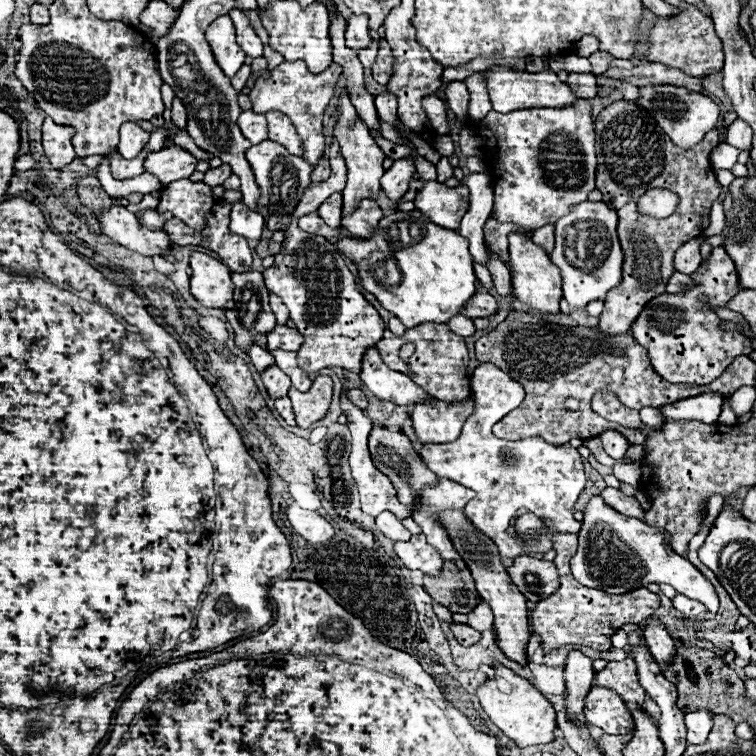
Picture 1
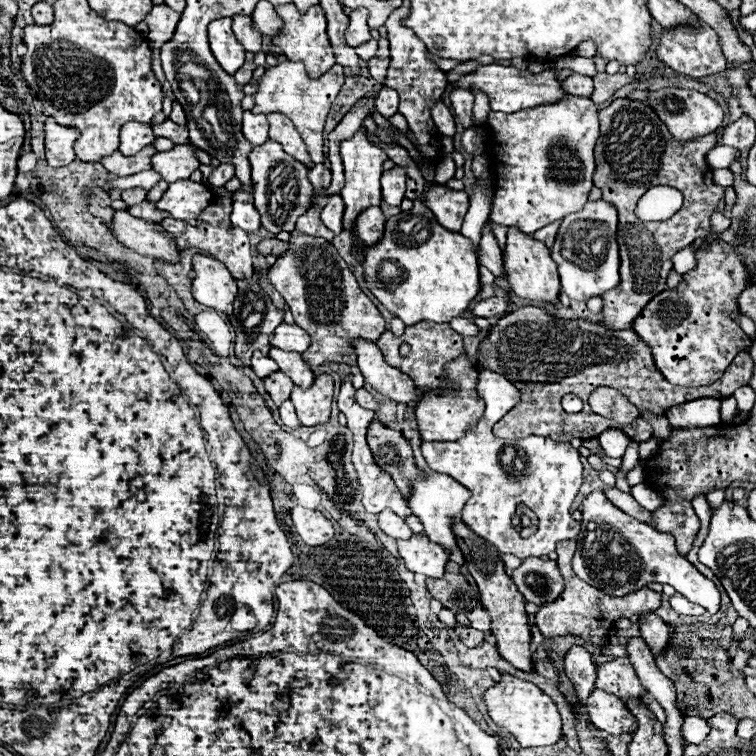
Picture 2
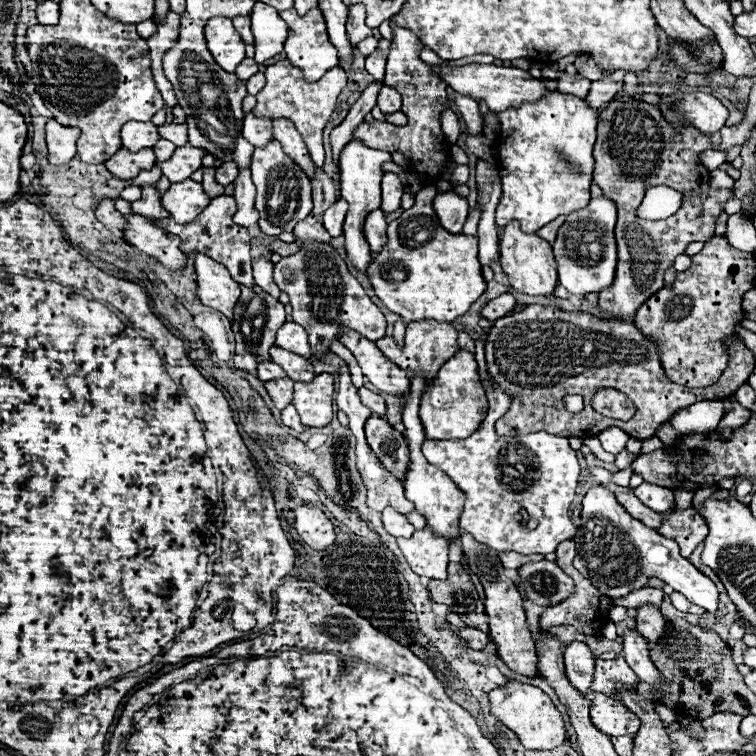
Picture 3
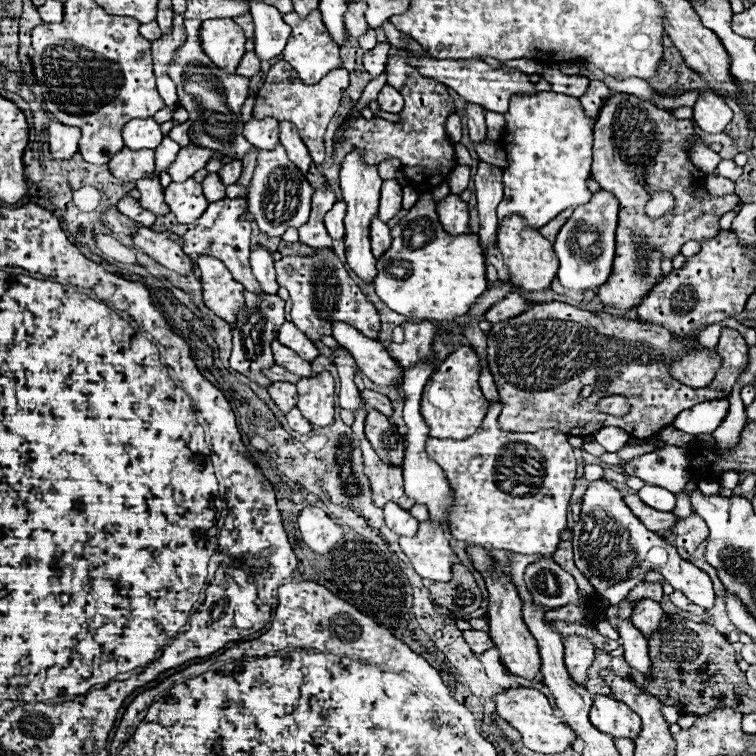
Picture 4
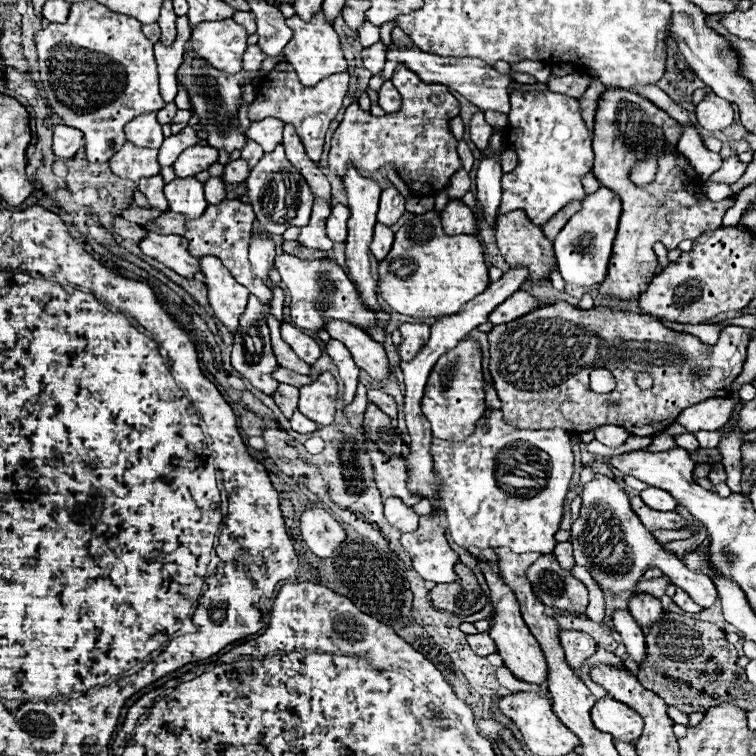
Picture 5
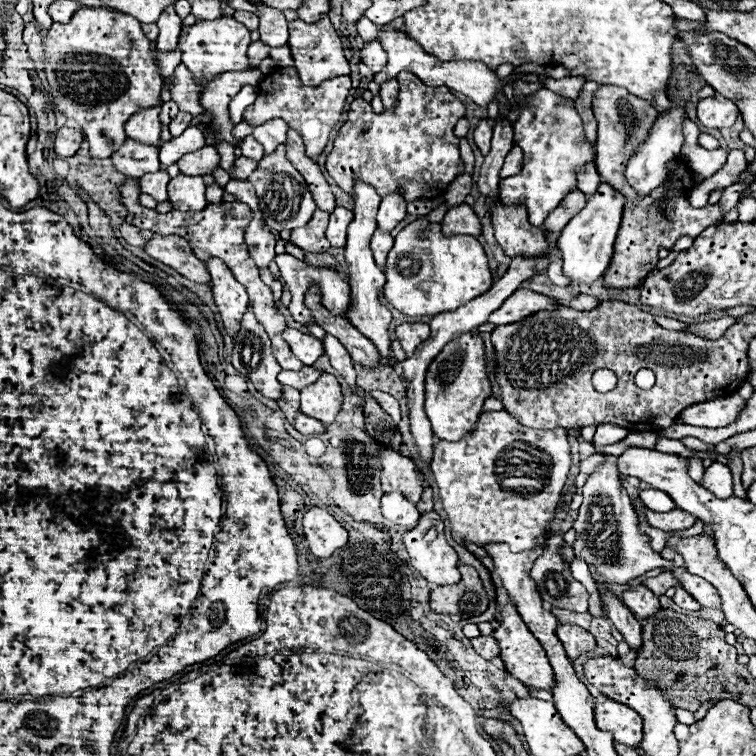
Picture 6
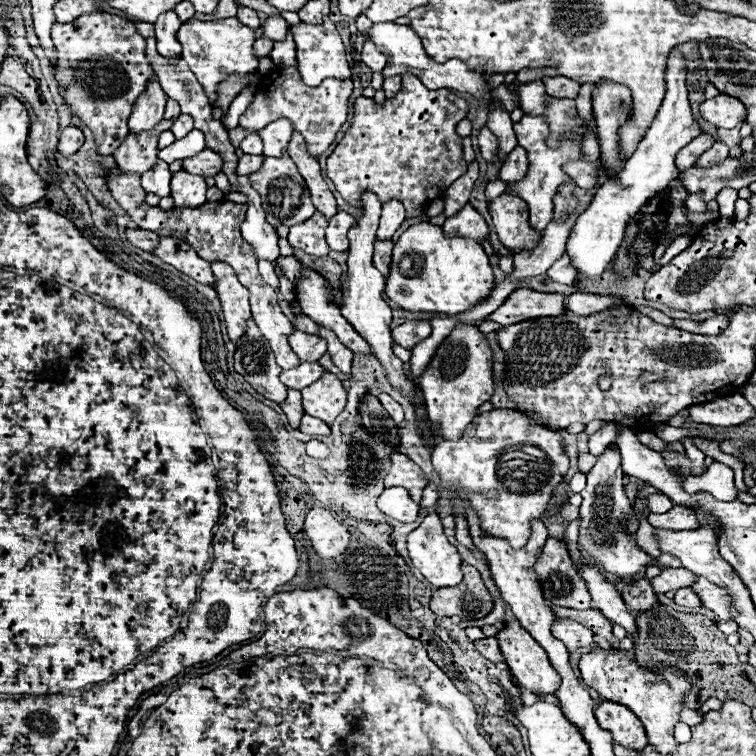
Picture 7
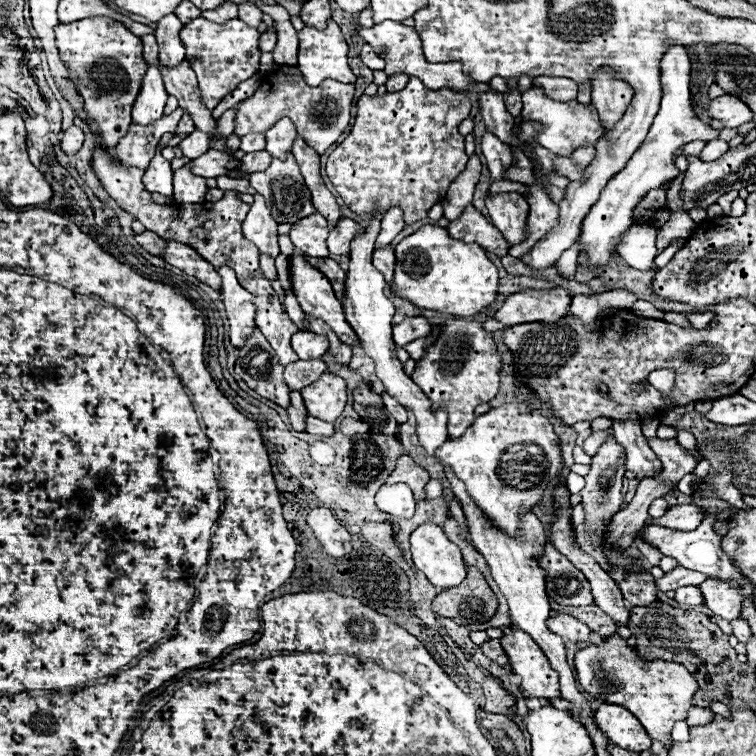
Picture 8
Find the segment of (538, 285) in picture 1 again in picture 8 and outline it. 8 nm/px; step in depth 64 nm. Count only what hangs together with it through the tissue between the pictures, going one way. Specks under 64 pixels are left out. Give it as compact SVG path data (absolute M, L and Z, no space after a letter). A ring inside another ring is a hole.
M502 192L486 196L486 208L490 212L492 224L504 234L504 238L514 246L524 240L524 226L528 218L528 202L518 192Z

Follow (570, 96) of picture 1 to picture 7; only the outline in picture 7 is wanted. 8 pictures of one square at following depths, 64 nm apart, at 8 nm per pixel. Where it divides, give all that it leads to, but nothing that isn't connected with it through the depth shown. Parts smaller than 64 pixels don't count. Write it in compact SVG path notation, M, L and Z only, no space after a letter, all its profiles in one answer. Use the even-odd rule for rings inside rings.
M382 22L382 24L374 24L374 28L370 28L366 32L366 38L372 40L378 50L382 54L386 54L388 64L382 70L384 78L388 76L396 76L396 74L414 74L422 80L422 84L430 90L440 90L440 88L448 88L448 90L456 90L456 92L468 92L472 96L476 96L478 100L482 100L486 96L486 86L488 80L480 74L480 72L472 72L468 70L468 66L462 60L448 60L444 64L438 64L434 60L430 60L424 52L422 42L418 40L418 34L410 28L410 26L402 26L396 22Z

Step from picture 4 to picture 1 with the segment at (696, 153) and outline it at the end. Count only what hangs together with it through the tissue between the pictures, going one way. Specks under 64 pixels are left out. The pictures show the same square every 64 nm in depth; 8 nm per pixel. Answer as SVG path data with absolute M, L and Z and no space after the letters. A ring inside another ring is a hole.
M722 142L722 144L718 144L718 148L714 148L712 150L712 166L718 170L718 168L732 168L734 164L736 164L736 160L738 160L738 154L740 154L740 150L738 148L734 148L734 146L730 146L730 144L726 144L726 142Z

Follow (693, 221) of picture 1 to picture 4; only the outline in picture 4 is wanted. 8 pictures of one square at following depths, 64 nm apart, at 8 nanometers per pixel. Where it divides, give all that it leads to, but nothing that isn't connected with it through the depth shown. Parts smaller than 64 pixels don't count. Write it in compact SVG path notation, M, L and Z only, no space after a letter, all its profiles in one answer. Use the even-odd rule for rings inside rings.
M612 94L600 108L600 114L594 124L594 164L592 164L592 178L608 192L612 192L620 200L620 214L618 214L618 230L616 230L616 258L612 264L612 274L598 290L598 298L612 308L630 310L648 294L654 284L662 278L660 260L662 256L674 258L680 252L682 244L688 240L704 240L716 236L720 232L718 220L722 214L732 210L740 200L736 194L728 194L722 198L714 198L704 188L704 172L700 172L692 160L688 158L688 142L698 142L694 134L692 120L676 120L670 112L656 108L652 102L642 100L632 94ZM646 170L646 182L638 184L638 176ZM650 192L670 192L674 196L674 210L660 218L646 216L644 208L650 200Z

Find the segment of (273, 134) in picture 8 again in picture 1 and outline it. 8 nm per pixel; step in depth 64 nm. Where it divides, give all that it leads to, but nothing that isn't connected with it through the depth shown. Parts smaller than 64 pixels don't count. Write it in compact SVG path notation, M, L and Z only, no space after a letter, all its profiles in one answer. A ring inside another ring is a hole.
M244 110L238 118L238 126L242 130L242 134L252 142L252 144L260 144L266 140L268 136L268 126L266 126L266 118L264 114L256 114L252 110Z

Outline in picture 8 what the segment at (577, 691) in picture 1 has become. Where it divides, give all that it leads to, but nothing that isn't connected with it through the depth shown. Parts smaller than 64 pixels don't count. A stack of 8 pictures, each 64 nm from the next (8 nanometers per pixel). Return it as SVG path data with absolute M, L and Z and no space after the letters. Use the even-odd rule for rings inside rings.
M554 612L548 618L548 628L564 640L588 640L590 634L590 628L584 622L580 622L570 614L560 614L560 612Z

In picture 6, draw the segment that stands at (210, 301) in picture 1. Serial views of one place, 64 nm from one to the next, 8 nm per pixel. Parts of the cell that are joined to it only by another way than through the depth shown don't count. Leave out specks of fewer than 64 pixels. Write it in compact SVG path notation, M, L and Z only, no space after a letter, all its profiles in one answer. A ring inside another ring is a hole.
M218 258L208 262L208 270L210 270L210 276L212 276L214 302L216 302L218 310L220 310L224 328L226 328L226 332L230 336L236 336L238 330L240 330L242 316L248 310L246 288L236 282L230 268Z

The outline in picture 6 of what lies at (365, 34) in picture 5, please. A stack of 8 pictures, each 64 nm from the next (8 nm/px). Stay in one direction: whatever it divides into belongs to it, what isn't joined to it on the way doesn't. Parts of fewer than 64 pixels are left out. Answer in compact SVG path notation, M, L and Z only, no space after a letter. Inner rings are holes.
M362 16L358 22L358 34L364 38L364 42L370 42L370 40L376 40L376 34L378 34L378 26L372 24L370 20L366 20L366 16Z

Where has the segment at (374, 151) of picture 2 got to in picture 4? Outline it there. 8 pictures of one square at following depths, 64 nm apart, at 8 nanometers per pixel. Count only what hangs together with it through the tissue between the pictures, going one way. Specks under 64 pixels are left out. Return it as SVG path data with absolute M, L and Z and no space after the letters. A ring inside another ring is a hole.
M354 150L350 152L340 168L340 186L342 186L342 196L348 206L348 214L344 220L346 226L346 260L348 266L356 276L360 276L366 284L370 284L376 276L376 258L370 252L370 220L378 214L378 196L380 196L380 186L382 178L376 172L376 166L366 166L362 162L362 156Z

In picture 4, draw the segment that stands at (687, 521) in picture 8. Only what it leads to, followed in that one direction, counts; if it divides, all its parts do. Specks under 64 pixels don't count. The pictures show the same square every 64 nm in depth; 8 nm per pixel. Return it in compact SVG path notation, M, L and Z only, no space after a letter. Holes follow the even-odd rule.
M636 494L624 496L624 502L626 502L628 508L640 518L640 522L642 522L648 530L652 530L652 532L672 528L672 526L678 522L678 516L676 516L676 514L672 514L672 512L658 512L658 510L646 506Z

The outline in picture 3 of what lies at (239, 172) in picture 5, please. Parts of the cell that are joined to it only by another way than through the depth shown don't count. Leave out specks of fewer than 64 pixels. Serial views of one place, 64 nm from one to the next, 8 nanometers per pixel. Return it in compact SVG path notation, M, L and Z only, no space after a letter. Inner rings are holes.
M224 162L222 166L216 168L216 182L222 184L222 186L228 186L236 180L238 176L238 164L234 162Z

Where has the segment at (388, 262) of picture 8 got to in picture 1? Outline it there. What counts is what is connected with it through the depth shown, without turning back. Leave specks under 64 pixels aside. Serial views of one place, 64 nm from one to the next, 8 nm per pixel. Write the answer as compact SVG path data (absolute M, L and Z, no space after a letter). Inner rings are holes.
M362 200L356 212L342 218L342 226L356 238L370 238L382 220L382 210L374 200Z

